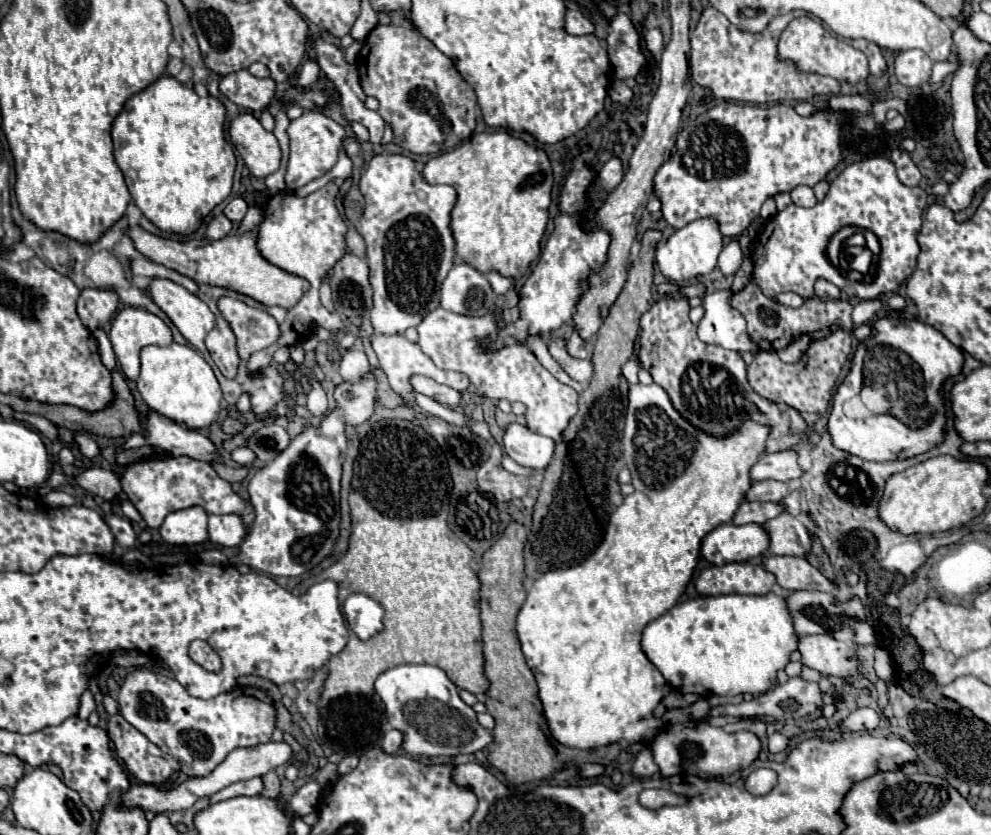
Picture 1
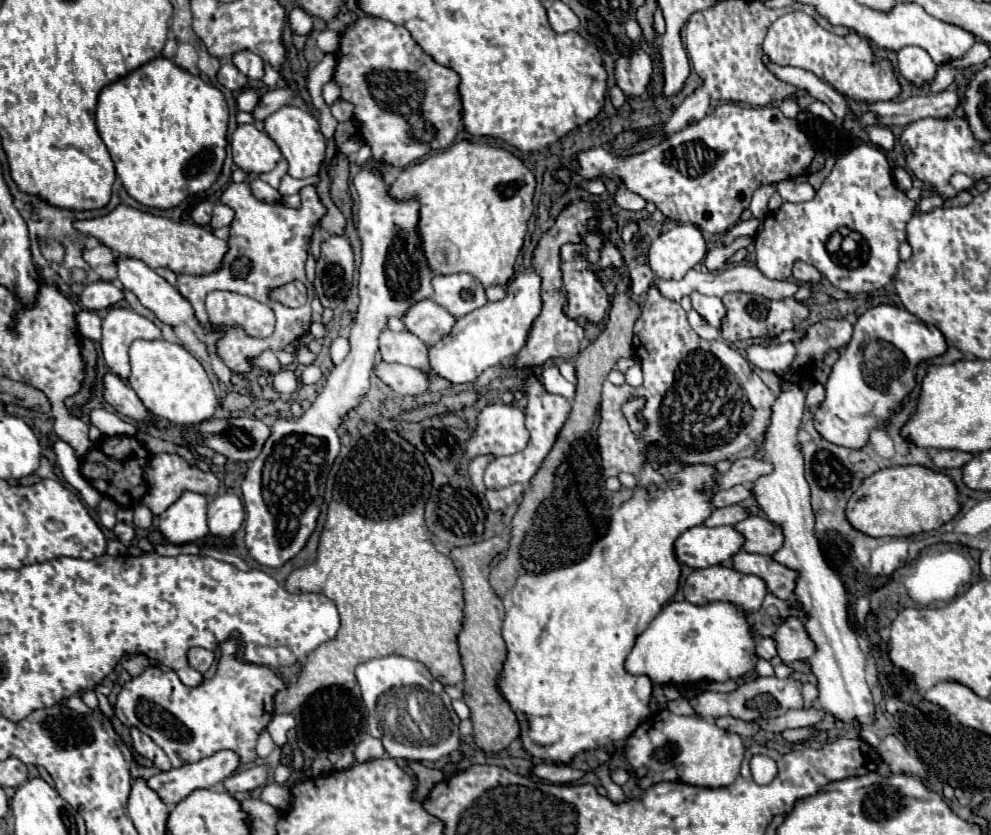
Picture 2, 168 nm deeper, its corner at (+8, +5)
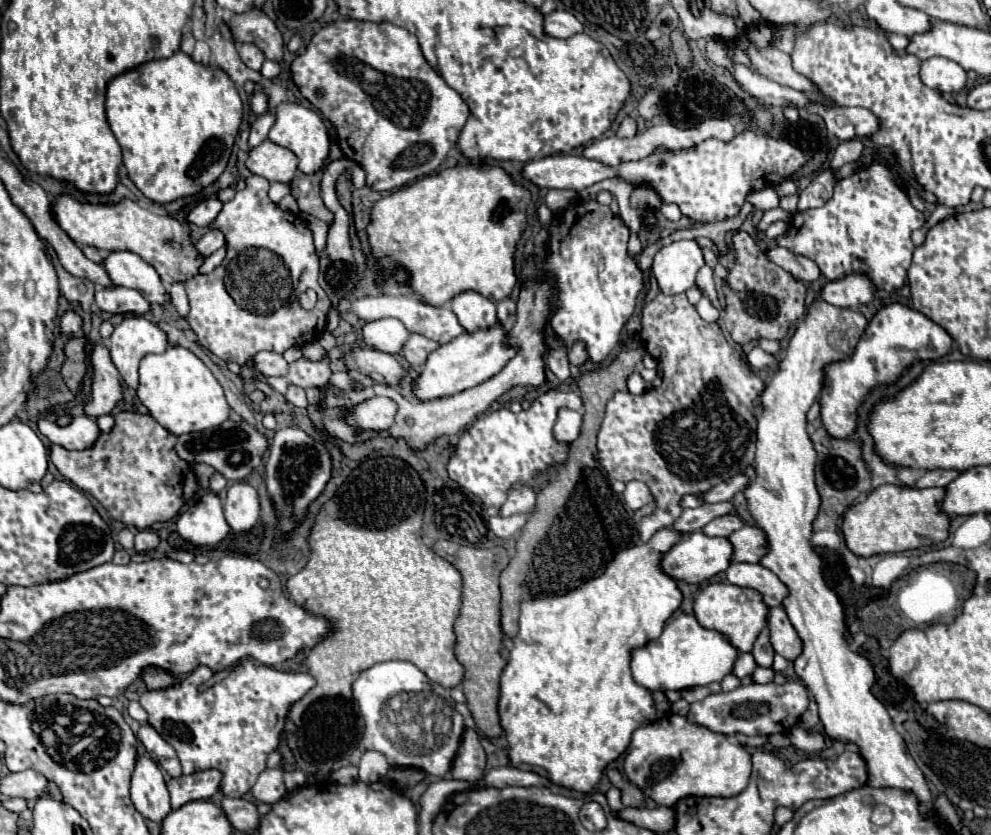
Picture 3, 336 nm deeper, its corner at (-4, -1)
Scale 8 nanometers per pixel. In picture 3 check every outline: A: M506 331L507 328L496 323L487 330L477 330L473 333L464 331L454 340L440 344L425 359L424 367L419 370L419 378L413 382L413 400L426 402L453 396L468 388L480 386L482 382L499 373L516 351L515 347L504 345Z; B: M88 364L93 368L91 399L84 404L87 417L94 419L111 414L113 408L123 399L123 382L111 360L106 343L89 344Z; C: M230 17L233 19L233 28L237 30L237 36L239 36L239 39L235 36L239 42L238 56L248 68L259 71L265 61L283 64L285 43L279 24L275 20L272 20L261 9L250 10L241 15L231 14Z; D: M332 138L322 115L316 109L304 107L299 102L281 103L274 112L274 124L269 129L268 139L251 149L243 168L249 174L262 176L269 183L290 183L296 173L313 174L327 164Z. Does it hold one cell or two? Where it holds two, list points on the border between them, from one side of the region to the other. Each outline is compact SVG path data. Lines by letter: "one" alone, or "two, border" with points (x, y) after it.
A: one
B: one
C: two, border (239, 43), (244, 41), (252, 42), (262, 52), (266, 60)
D: two, border (267, 139), (286, 147), (296, 157), (297, 169), (299, 171)

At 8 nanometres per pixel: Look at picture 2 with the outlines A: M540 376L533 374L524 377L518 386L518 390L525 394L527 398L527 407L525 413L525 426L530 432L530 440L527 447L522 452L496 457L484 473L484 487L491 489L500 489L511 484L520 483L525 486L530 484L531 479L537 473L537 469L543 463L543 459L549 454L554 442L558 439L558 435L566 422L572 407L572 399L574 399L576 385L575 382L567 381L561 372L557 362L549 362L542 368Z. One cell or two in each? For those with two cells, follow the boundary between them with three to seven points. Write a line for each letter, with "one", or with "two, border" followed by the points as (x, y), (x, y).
A: two, border (541, 376), (543, 385), (550, 392), (555, 392), (570, 400)

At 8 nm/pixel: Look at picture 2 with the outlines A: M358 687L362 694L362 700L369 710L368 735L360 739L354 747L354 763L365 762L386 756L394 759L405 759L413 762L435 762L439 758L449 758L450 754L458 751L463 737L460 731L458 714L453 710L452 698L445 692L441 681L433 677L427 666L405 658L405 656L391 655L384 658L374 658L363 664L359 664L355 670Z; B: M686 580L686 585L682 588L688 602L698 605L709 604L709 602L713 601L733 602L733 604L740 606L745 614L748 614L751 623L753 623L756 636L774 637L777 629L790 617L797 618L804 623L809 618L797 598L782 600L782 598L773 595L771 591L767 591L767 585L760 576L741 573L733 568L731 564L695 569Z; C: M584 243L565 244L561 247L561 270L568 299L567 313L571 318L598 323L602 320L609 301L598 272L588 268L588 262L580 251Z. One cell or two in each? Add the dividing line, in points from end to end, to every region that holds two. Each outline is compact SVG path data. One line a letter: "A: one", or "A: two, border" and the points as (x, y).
A: two, border (368, 735), (375, 736), (380, 741), (387, 755)
B: two, border (768, 591), (764, 595), (760, 606), (748, 615)
C: one

